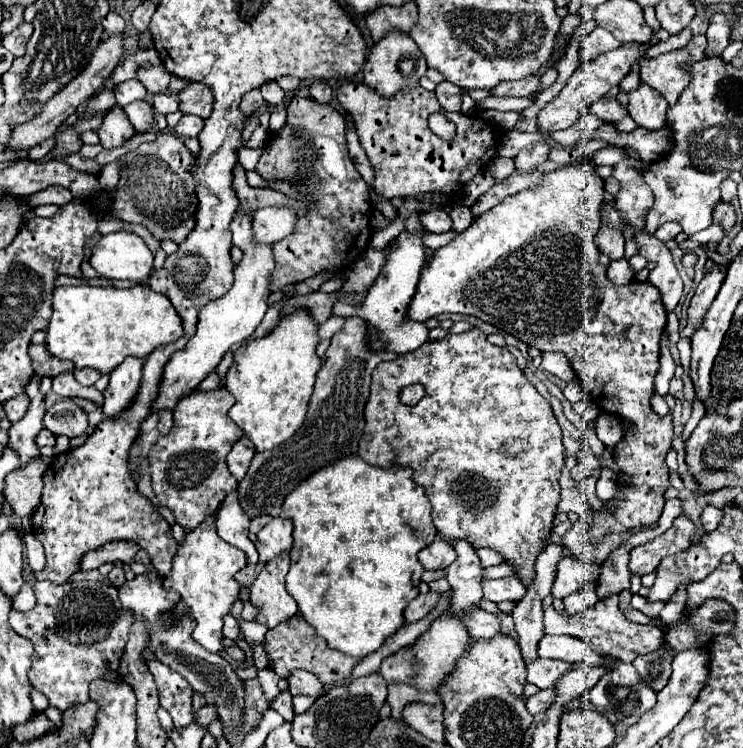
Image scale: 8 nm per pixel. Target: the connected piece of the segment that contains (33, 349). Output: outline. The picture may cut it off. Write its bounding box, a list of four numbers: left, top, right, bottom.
[30,346,74,378]

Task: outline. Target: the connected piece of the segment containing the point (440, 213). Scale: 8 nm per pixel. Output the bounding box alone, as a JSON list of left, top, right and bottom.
[422,208,452,232]

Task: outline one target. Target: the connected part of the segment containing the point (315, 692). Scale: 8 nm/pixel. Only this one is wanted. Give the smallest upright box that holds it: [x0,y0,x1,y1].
[288,672,324,698]

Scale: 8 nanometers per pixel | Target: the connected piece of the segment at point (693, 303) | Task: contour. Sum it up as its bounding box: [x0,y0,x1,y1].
[680,266,726,338]

